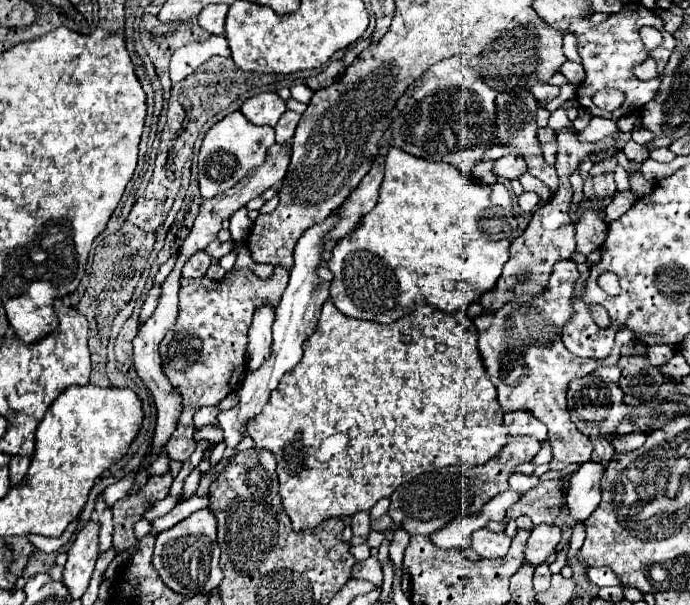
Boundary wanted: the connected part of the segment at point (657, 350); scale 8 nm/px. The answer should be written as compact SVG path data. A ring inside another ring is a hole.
M649 346L649 350L647 350L647 358L653 366L665 364L667 360L671 360L671 356L673 356L673 350L667 346Z

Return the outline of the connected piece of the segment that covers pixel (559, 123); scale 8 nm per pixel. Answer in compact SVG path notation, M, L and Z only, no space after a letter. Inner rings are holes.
M563 106L551 112L549 126L551 126L553 130L559 130L559 128L567 128L567 126L571 126L571 122L569 122L569 118L567 118L567 110L565 110Z

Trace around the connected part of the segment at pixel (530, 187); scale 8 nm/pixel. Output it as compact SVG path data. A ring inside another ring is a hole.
M525 172L523 176L519 176L519 182L521 182L521 186L523 186L523 190L527 190L527 192L535 192L535 194L539 194L539 198L541 198L541 204L545 204L549 198L551 198L551 190L539 180L539 178L535 178L535 176L531 176L529 172Z

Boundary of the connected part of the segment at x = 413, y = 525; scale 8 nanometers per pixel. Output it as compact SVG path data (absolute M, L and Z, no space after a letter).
M511 436L509 442L505 444L503 452L495 456L495 460L489 460L487 464L473 466L467 470L447 466L439 468L435 472L427 472L423 476L415 476L407 484L401 484L393 494L391 494L391 508L389 516L397 524L397 528L405 528L411 536L413 534L431 534L443 524L451 522L455 516L465 516L465 514L475 514L479 512L493 496L501 494L507 490L507 480L511 472L523 464L531 462L533 456L539 452L541 444L533 436Z

